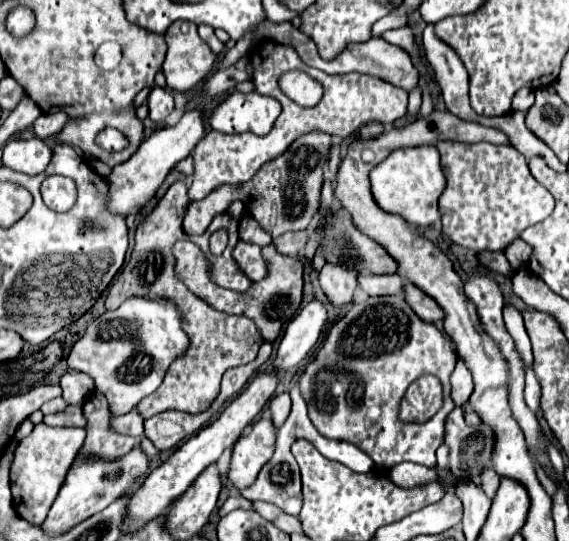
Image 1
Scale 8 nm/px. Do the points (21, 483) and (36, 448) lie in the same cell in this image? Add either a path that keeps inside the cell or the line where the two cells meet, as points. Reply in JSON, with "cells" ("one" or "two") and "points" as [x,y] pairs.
{"cells":"one","points":[[30,465]]}

